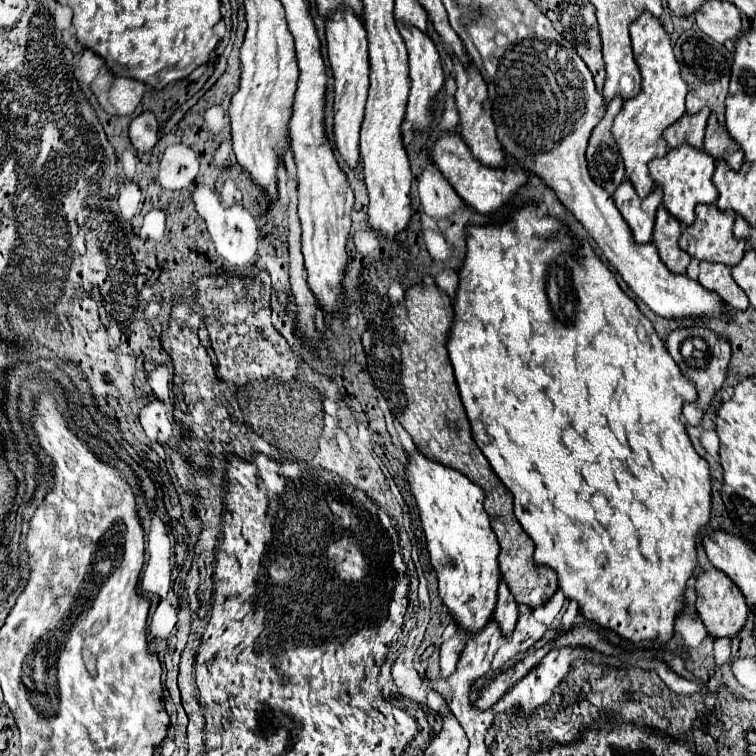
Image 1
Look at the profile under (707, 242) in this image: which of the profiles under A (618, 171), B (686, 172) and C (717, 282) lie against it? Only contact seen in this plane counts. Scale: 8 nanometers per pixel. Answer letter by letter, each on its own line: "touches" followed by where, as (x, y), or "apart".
A: apart
B: touches (694, 212)
C: touches (716, 262)

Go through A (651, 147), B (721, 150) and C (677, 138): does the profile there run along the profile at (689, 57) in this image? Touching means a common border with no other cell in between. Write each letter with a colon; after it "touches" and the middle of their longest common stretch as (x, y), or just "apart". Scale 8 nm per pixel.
A: touches (682, 77)
B: touches (717, 119)
C: touches (699, 111)

